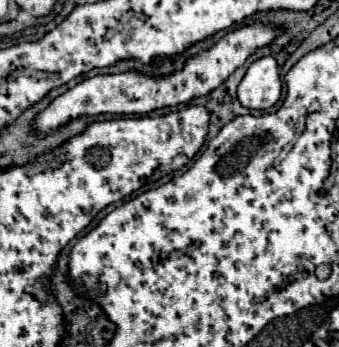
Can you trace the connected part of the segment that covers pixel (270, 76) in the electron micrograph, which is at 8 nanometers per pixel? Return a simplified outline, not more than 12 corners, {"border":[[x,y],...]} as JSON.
{"border":[[255,60],[237,98],[245,108],[269,110],[281,96],[277,62]]}

